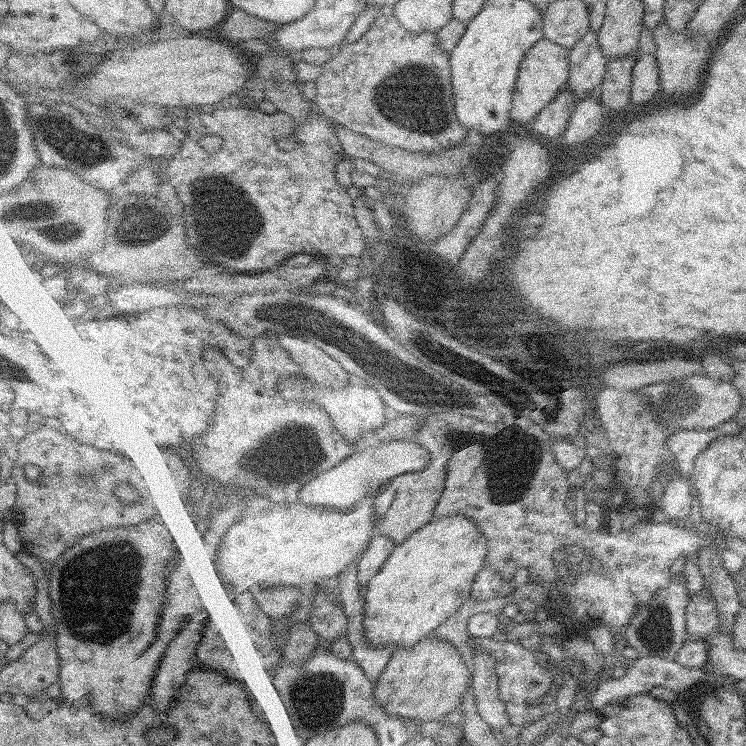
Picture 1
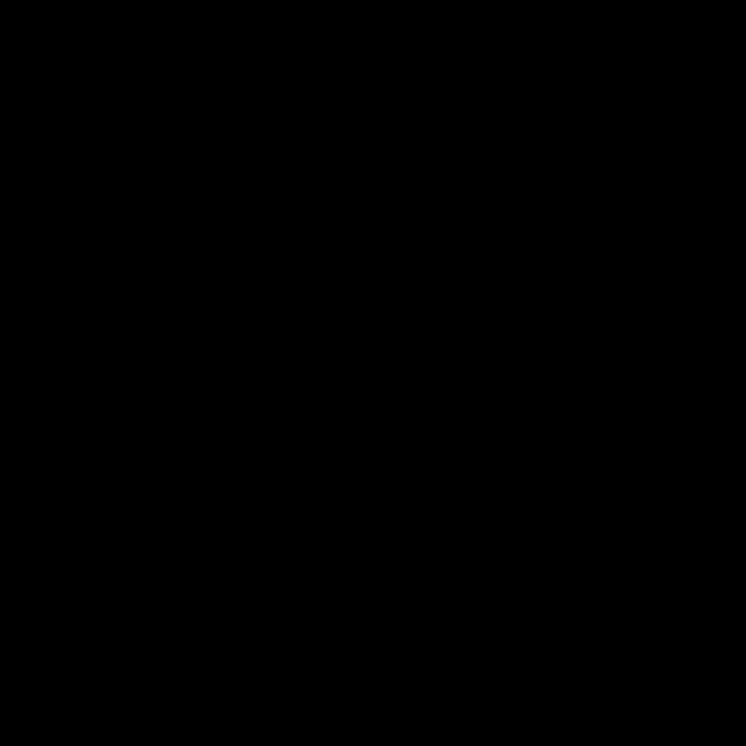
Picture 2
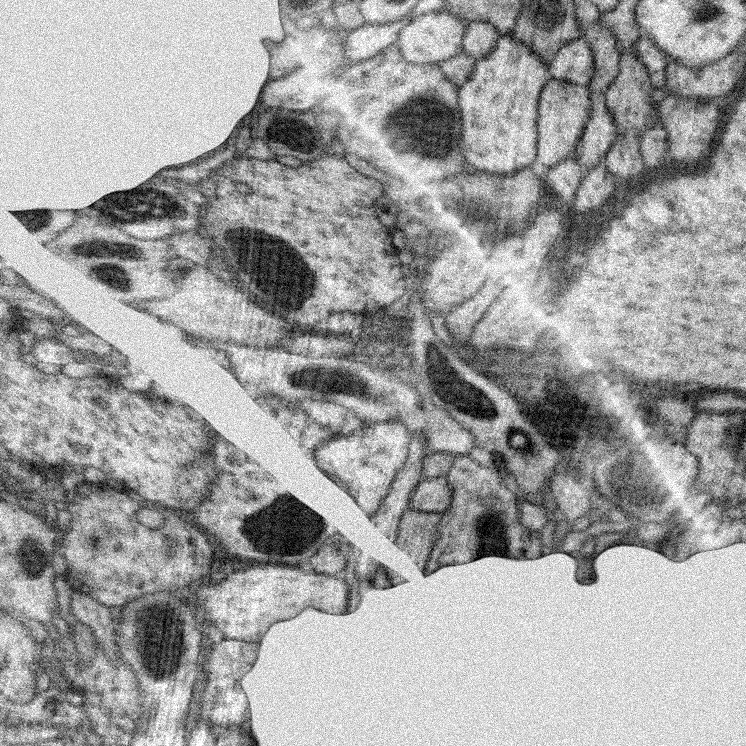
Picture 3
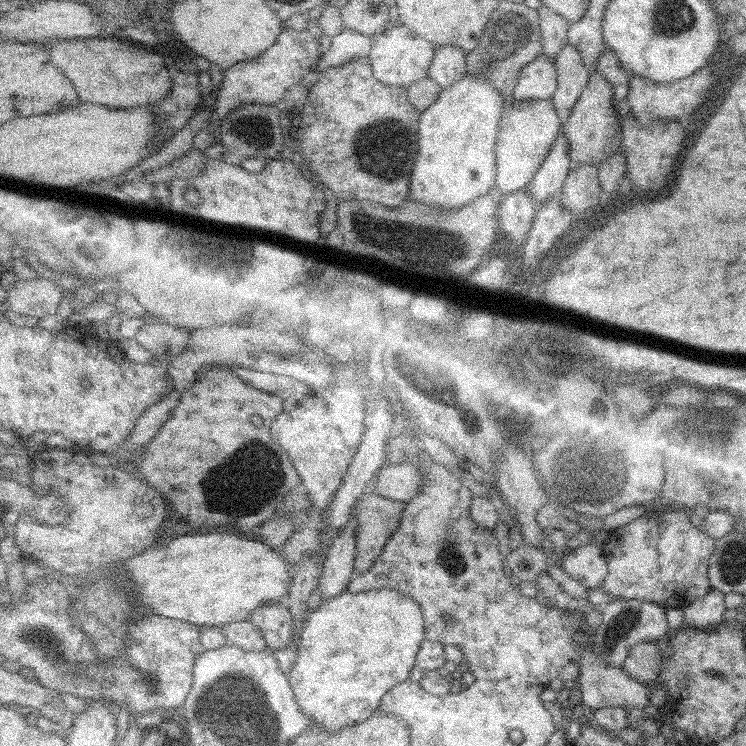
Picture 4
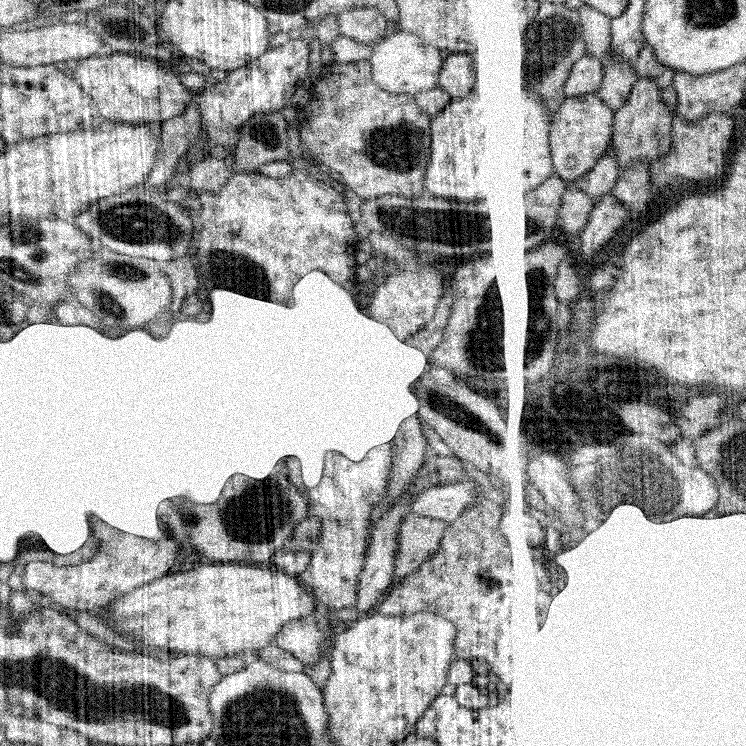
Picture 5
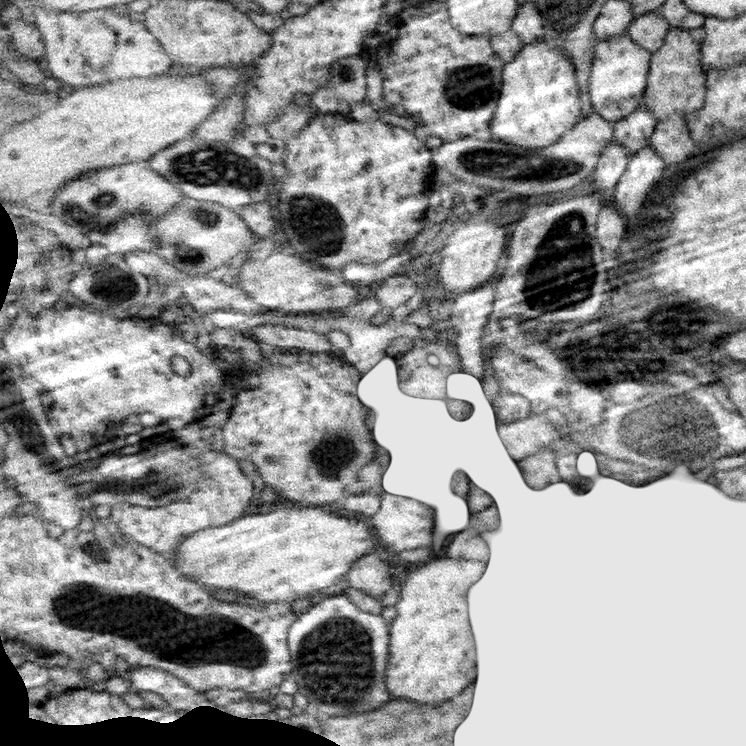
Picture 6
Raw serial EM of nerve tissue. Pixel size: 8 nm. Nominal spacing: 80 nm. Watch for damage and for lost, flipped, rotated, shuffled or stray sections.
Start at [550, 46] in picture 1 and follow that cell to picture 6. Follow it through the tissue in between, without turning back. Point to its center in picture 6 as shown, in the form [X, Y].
[618, 86]

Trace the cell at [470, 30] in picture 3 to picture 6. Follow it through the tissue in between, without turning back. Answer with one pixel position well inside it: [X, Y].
[529, 24]

